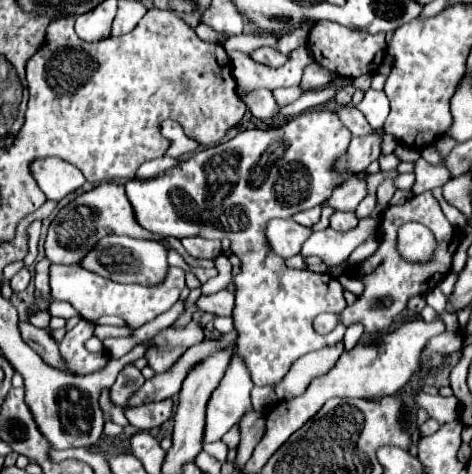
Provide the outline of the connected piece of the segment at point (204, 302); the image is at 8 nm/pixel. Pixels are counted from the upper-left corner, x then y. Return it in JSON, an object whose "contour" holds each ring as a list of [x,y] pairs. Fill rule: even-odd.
{"contour":[[[221,290],[221,292],[211,294],[211,296],[203,294],[195,304],[201,312],[211,312],[211,314],[217,314],[217,316],[231,316],[233,302],[235,302],[233,292]]]}

